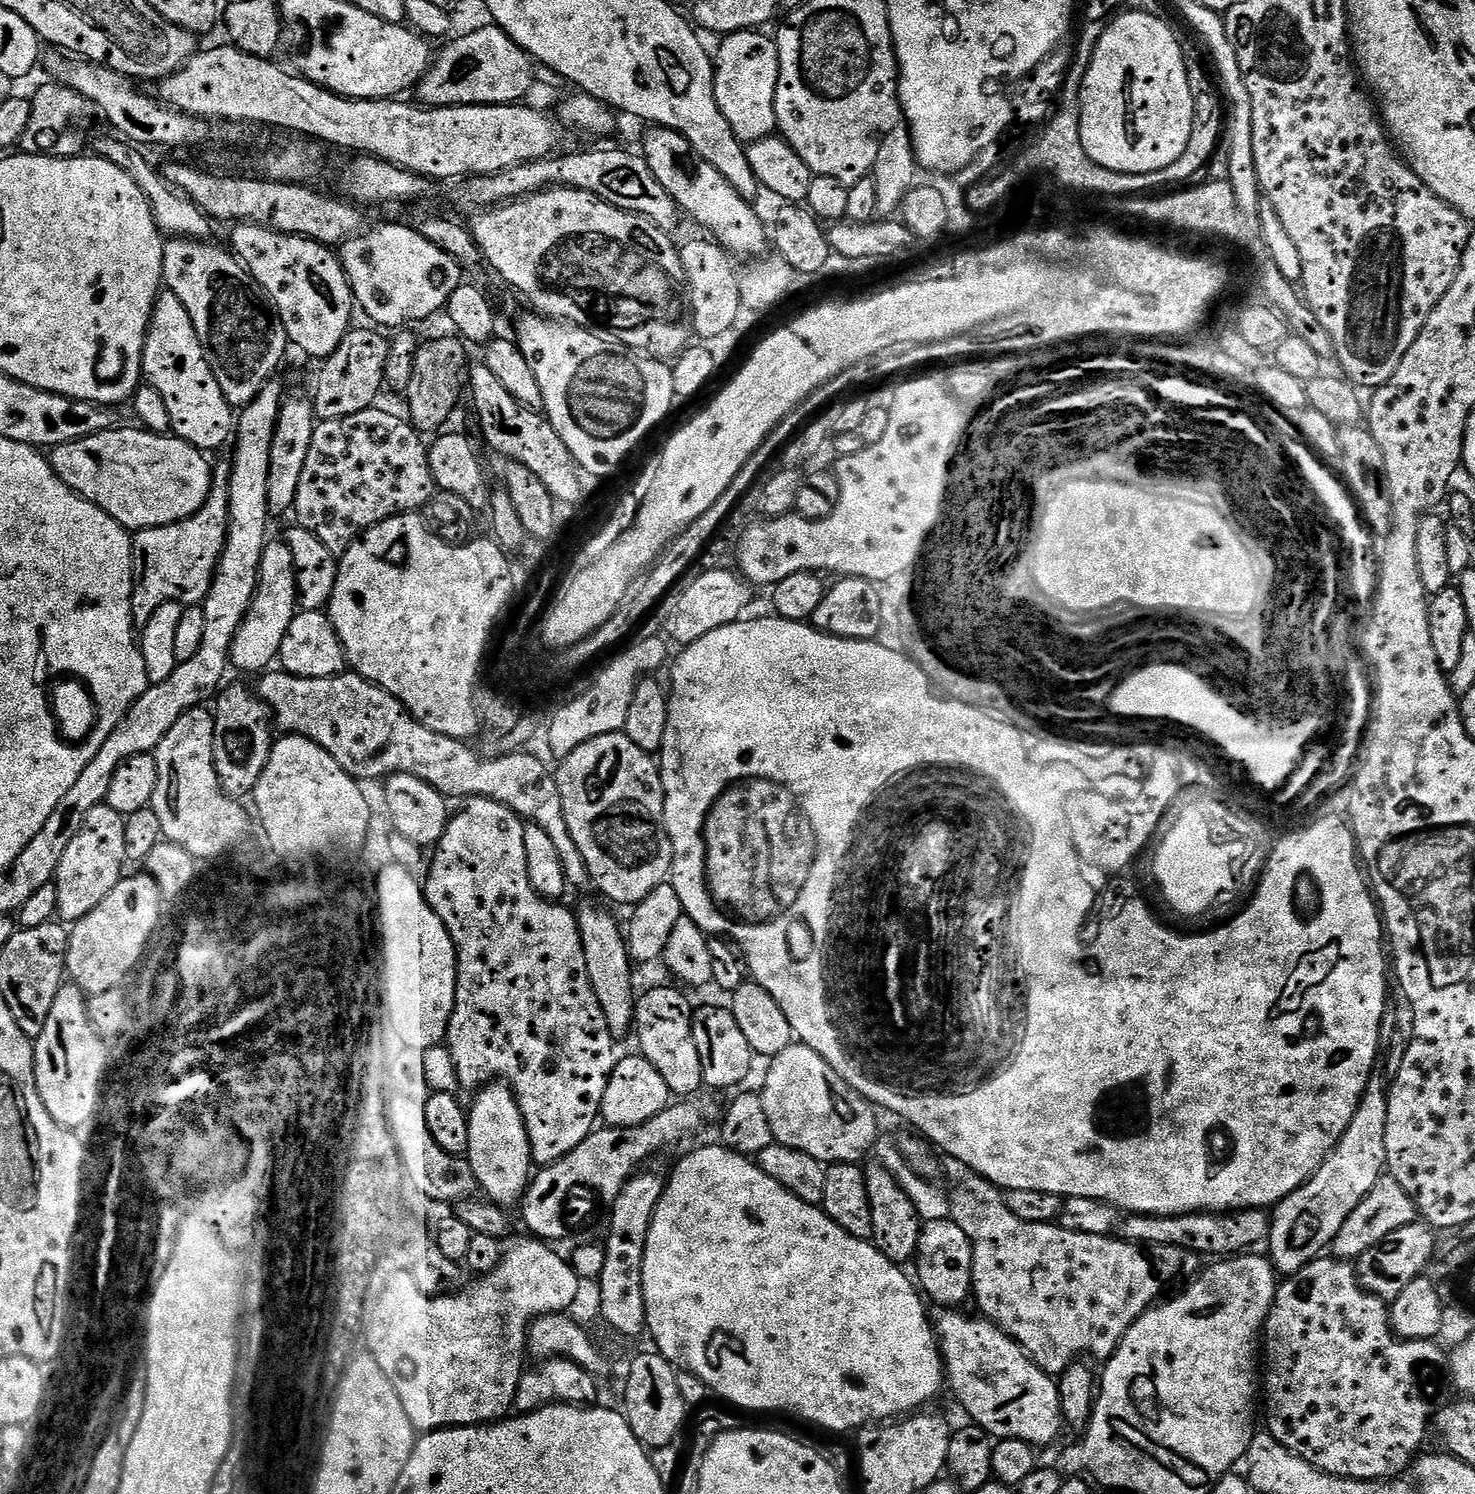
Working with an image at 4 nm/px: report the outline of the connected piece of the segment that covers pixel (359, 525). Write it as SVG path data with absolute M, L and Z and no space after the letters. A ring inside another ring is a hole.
M380 406L367 408L358 414L350 414L346 418L319 421L314 430L314 438L310 438L310 454L306 457L306 466L302 469L302 479L298 482L298 494L296 495L296 506L294 509L295 523L301 528L310 530L310 534L317 536L330 549L330 554L334 554L339 558L343 556L347 548L360 535L373 528L374 525L381 524L382 521L389 520L392 516L402 516L406 512L416 512L420 508L423 509L438 492L434 482L434 474L428 461L429 445L426 443L426 440L424 444L424 440L425 437L417 432L407 419L401 418L399 420L394 413L383 412Z

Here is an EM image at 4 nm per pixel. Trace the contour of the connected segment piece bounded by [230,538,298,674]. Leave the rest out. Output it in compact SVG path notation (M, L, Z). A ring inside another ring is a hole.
M269 539L264 545L260 563L260 585L256 587L250 610L232 643L231 667L260 674L275 665L280 655L282 638L286 638L286 630L290 630L290 622L296 617L297 611L296 571L290 546L283 539Z

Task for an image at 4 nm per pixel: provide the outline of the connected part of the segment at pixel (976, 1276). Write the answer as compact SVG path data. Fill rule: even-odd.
M968 1174L956 1189L953 1187L950 1199L950 1218L972 1243L974 1301L987 1319L999 1326L1007 1336L1017 1340L1024 1347L1025 1354L1053 1378L1059 1377L1061 1372L1084 1358L1087 1352L1097 1356L1100 1362L1106 1362L1115 1354L1126 1330L1134 1326L1142 1313L1147 1312L1165 1294L1171 1293L1171 1288L1179 1280L1187 1281L1195 1277L1202 1268L1201 1257L1187 1248L1134 1244L1112 1234L1082 1234L1066 1230L1056 1222L1024 1222L1010 1210L1001 1189L975 1174Z

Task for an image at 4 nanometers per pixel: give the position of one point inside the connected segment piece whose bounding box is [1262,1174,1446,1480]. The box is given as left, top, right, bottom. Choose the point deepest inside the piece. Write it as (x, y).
(1340, 1388)

